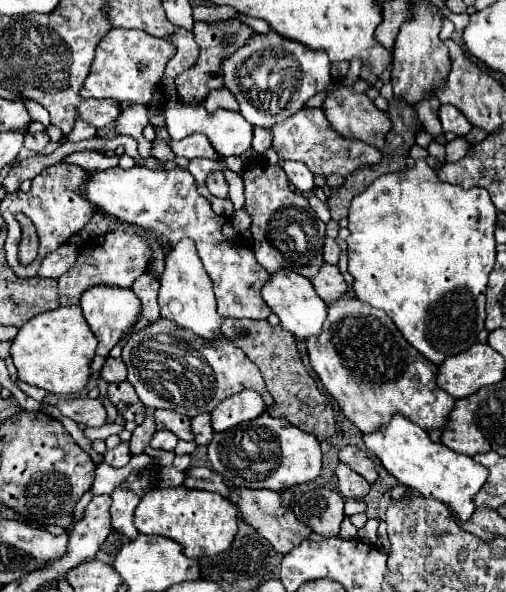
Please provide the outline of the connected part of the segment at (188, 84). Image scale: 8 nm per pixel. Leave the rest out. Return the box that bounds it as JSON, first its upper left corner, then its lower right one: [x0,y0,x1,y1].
[177,19,255,105]

